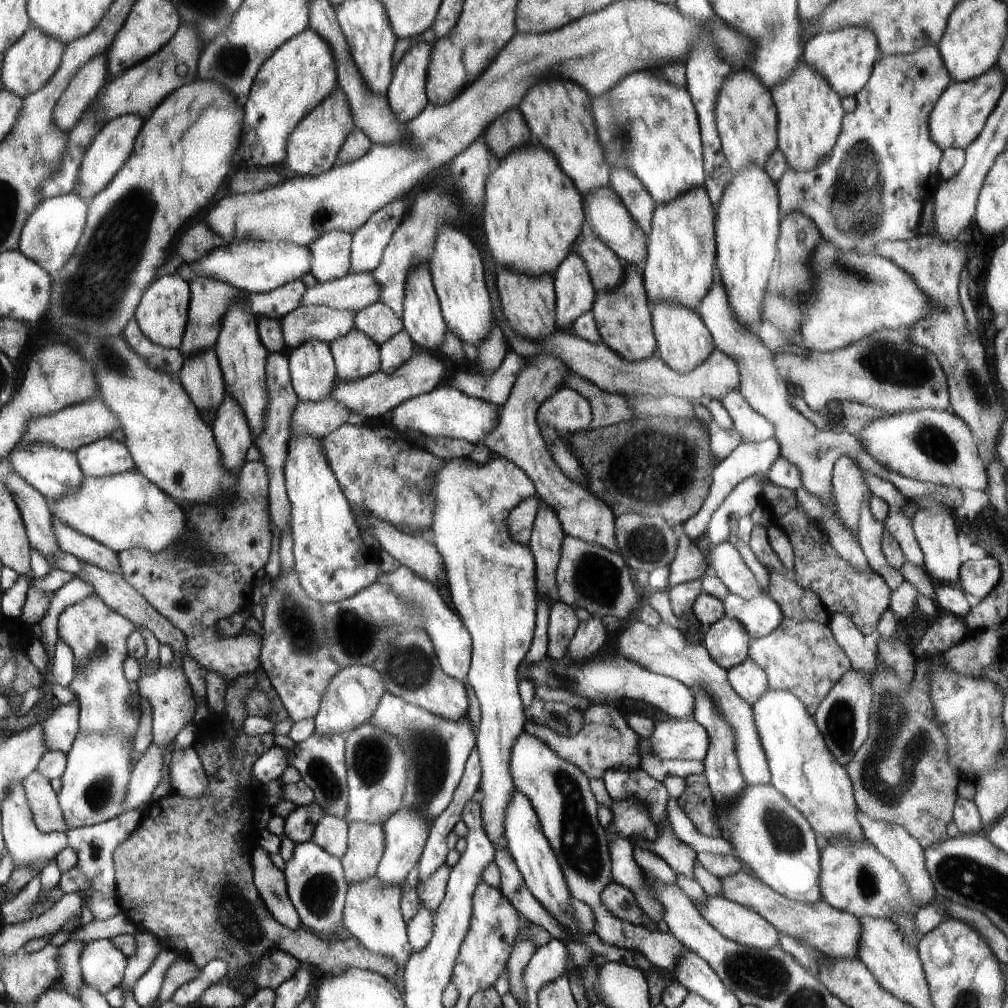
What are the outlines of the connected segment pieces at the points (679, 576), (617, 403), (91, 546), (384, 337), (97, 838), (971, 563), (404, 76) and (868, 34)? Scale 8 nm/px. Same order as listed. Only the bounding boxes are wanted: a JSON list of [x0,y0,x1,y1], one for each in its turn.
[[666,531,710,592],[560,371,635,429],[54,514,124,573],[355,302,403,346],[68,810,143,898],[960,557,1002,601],[386,41,432,124],[802,27,879,99]]

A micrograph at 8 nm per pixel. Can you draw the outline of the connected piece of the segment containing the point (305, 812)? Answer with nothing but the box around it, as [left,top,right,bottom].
[284,800,324,844]

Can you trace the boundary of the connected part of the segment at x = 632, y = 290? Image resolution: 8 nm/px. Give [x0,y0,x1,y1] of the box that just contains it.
[591,264,656,362]

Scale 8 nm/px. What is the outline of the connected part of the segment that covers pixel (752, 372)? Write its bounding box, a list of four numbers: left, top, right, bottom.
[696,268,963,510]

